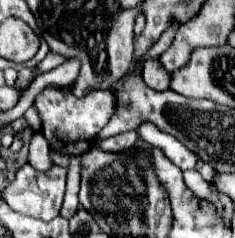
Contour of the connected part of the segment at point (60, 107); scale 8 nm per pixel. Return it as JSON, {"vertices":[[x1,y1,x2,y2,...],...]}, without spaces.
{"vertices":[[49,85,35,97,33,107,39,113,39,119,43,125,41,131,49,147,53,151,59,151,61,155,75,157,91,149,95,141,93,135,97,135,103,129,103,125,109,121,109,115,113,115,113,91,95,89,95,91,89,91,85,97,77,99,73,93,67,93,57,85]]}

